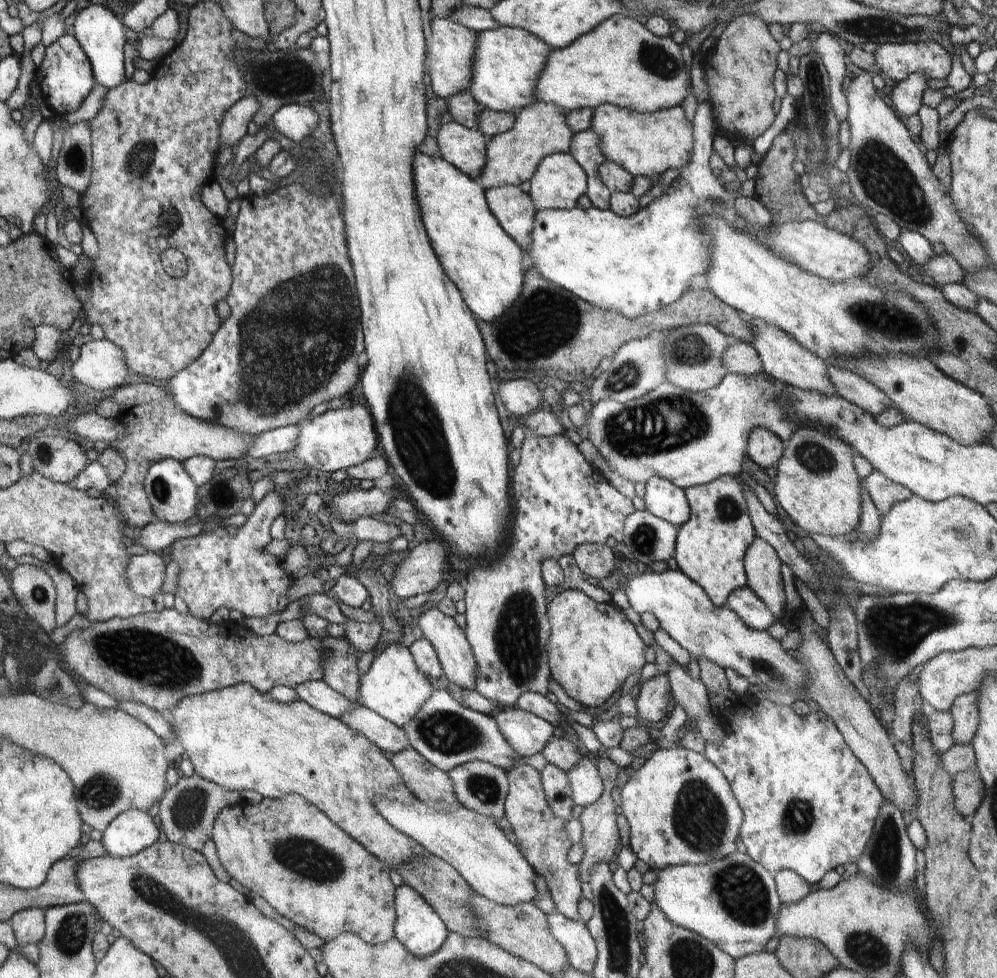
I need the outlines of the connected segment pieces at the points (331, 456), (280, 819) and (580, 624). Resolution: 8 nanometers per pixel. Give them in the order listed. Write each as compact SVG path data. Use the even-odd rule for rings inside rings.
M352 405L349 408L328 410L313 420L300 424L295 453L309 468L324 472L336 472L362 464L372 456L379 444L373 416L363 405Z
M289 794L281 799L272 800L263 798L262 802L256 806L240 806L240 802L231 807L223 808L216 817L213 824L213 841L215 842L216 852L222 866L228 871L228 874L238 880L242 886L246 886L251 892L256 892L276 912L282 914L291 920L296 925L304 926L324 939L326 942L334 940L339 934L354 933L360 936L364 942L368 944L380 944L390 940L395 934L395 886L390 880L390 870L387 866L380 862L371 852L368 852L364 846L356 842L348 833L345 833L341 828L338 828L332 820L328 818L319 808L316 808L311 802L303 799L297 794Z
M567 589L547 604L547 617L551 626L547 651L552 678L572 700L580 702L586 708L600 708L608 700L616 699L626 678L640 672L647 665L644 659L646 645L632 622L613 602L597 603L584 591Z

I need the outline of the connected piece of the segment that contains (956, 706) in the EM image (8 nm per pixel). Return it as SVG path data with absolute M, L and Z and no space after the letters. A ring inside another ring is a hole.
M976 693L959 696L948 710L954 721L952 736L955 744L965 745L972 742L979 725L977 700Z

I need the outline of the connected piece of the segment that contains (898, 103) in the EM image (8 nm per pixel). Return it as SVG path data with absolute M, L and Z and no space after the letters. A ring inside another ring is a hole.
M914 71L906 79L901 80L893 88L893 106L898 111L898 116L917 114L920 105L923 104L923 92L928 87L927 78L922 71Z

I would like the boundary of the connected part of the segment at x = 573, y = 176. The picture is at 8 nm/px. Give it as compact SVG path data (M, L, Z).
M556 153L544 157L534 176L529 180L527 193L532 199L533 205L537 211L546 209L566 210L573 209L578 198L587 191L587 176L584 169L568 153Z

